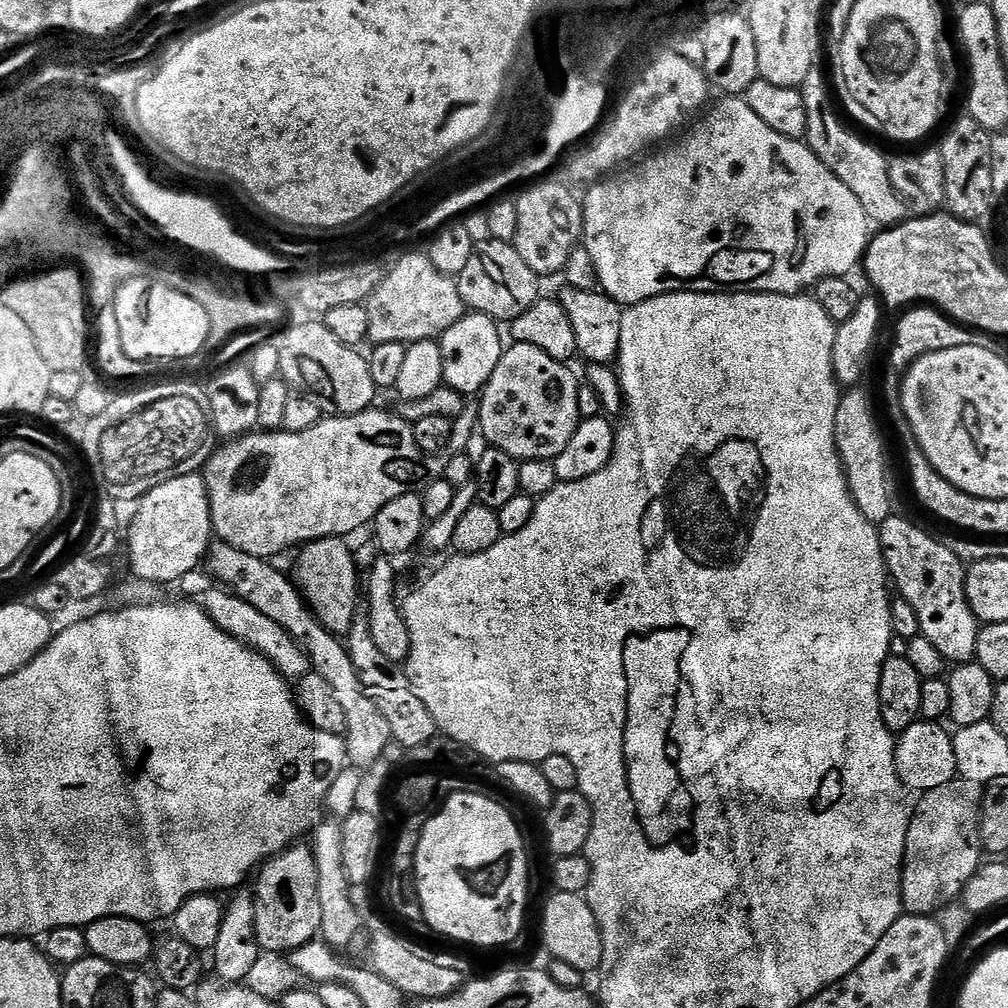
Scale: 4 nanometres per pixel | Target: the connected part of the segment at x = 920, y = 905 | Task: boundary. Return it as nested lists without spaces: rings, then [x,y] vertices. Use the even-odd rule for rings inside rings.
[[[952,779],[944,786],[923,793],[912,813],[910,830],[906,834],[904,851],[904,877],[902,878],[902,902],[904,912],[910,916],[932,916],[951,900],[961,899],[970,878],[982,866],[982,845],[980,842],[980,813],[985,789],[979,780]]]

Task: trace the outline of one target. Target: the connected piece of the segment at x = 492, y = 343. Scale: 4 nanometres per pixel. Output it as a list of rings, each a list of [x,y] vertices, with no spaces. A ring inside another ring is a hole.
[[[469,311],[461,320],[454,322],[450,330],[439,337],[438,343],[442,350],[442,370],[444,371],[444,384],[465,398],[475,397],[483,392],[490,374],[504,357],[506,343],[500,337],[501,325],[484,316],[481,312]]]

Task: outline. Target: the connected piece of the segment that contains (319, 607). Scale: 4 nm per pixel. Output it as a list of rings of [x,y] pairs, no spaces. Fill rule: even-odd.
[[[323,536],[321,540],[309,540],[299,549],[294,583],[312,612],[328,629],[337,634],[347,634],[358,615],[356,603],[362,600],[362,580],[356,577],[356,560],[348,549],[347,539],[339,536]]]

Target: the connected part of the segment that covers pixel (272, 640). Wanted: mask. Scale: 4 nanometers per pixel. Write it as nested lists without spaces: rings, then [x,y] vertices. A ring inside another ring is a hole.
[[[215,587],[205,590],[202,606],[207,609],[208,616],[220,628],[248,643],[257,652],[263,653],[268,660],[271,660],[285,674],[292,671],[296,678],[300,678],[309,671],[310,661],[307,651],[297,644],[296,640],[286,629],[280,626],[278,622],[274,622],[274,618],[268,618],[262,610],[258,610],[258,606],[252,606],[250,602],[243,600],[241,596],[236,595],[235,592],[227,587]]]

